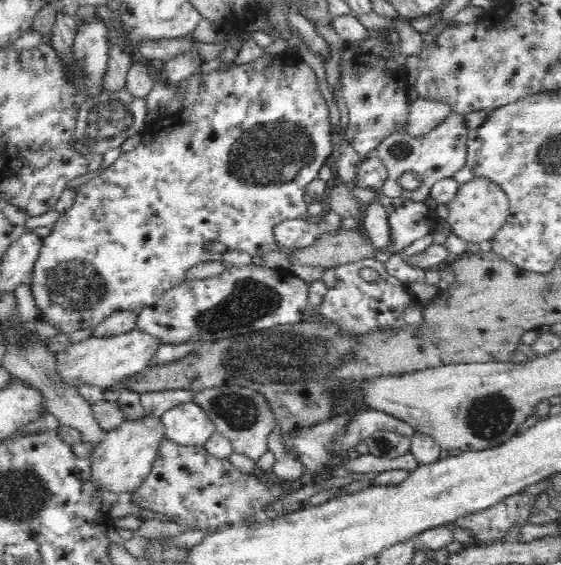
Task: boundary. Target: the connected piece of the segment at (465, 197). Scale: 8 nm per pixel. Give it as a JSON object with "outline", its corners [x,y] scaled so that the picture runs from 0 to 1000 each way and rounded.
{"outline":[[[843,310],[832,324],[822,324],[807,358],[799,363],[800,386],[797,393],[806,409],[832,428],[861,432],[882,412],[909,381],[911,356],[895,331],[873,313]]]}

